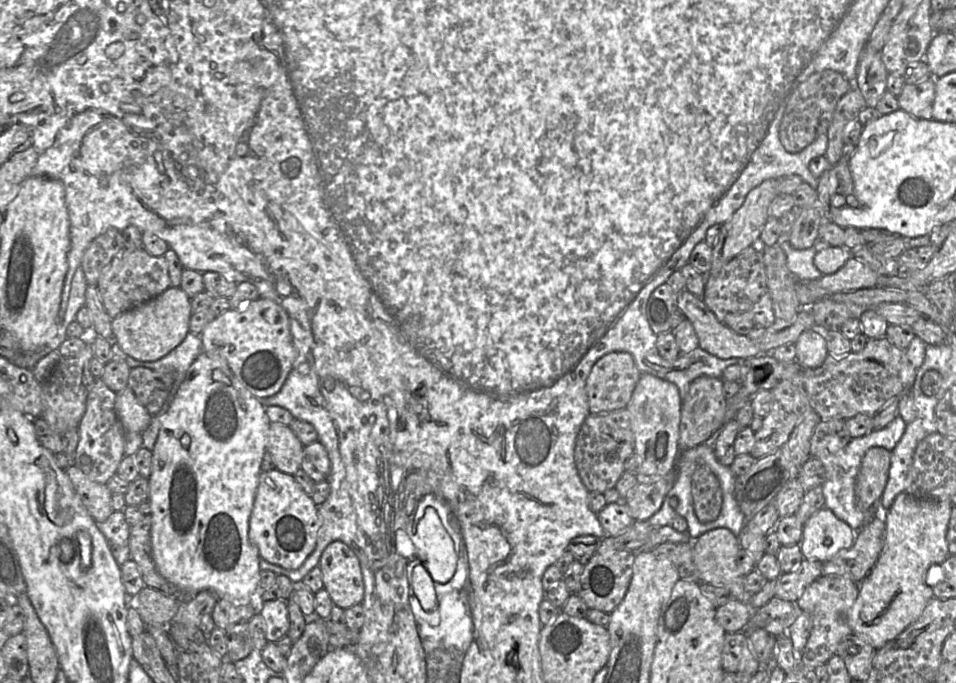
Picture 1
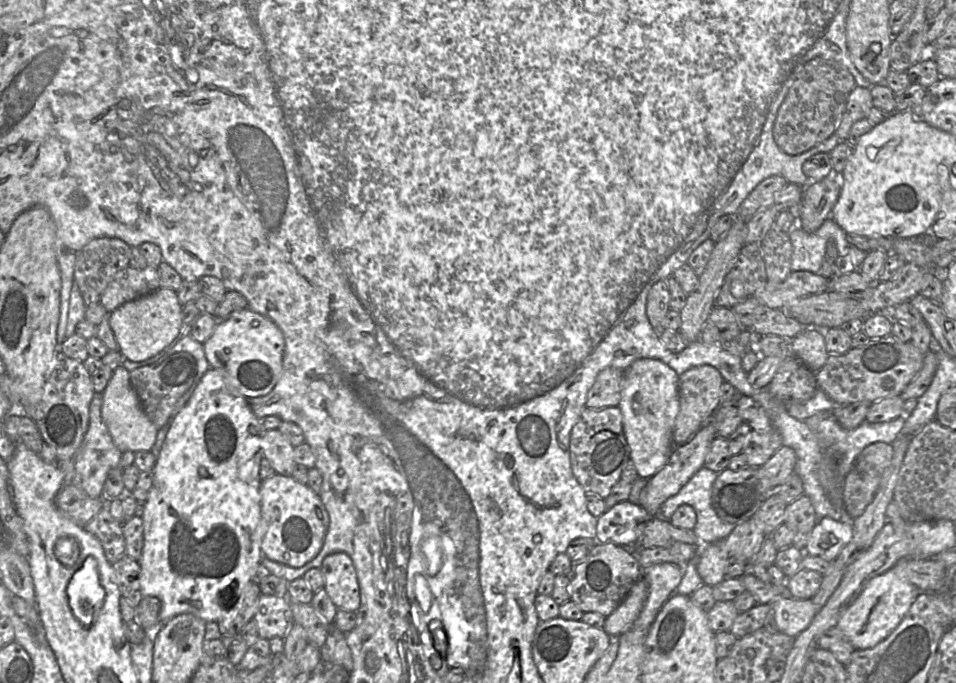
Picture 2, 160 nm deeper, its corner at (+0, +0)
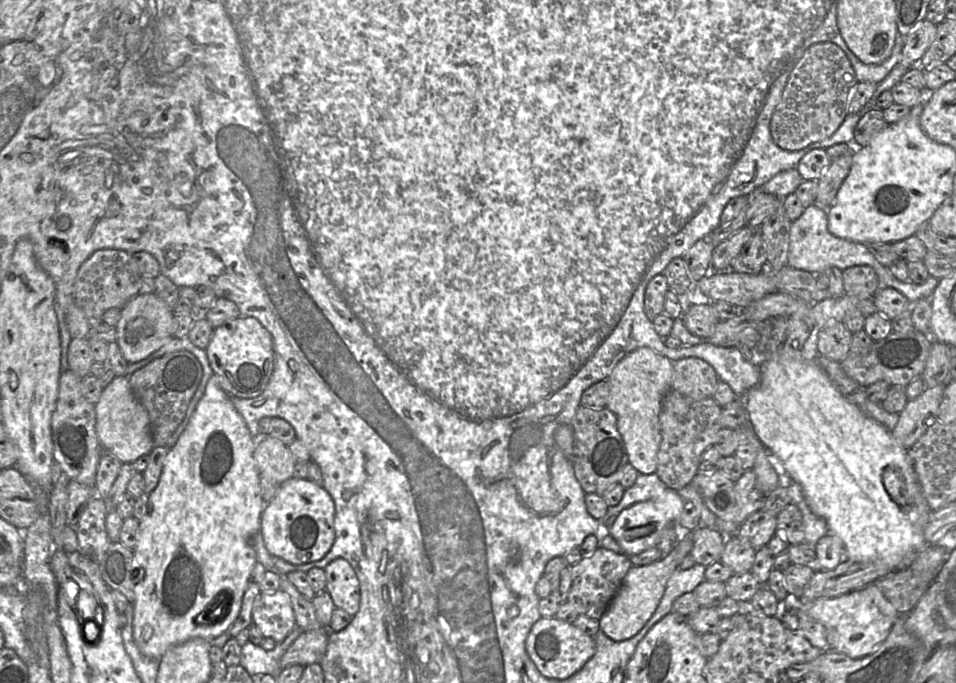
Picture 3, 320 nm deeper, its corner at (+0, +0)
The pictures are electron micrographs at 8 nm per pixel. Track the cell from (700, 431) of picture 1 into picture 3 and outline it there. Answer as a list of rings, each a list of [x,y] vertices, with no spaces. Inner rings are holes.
[[[688,357],[674,362],[672,389],[695,400],[713,397],[720,379],[705,360]]]

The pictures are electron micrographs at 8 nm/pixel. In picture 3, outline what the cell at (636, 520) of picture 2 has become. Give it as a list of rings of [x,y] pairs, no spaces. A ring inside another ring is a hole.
[[[668,488],[656,499],[636,503],[621,511],[607,532],[627,553],[627,556],[639,554],[656,547],[663,530],[669,525],[677,524],[684,504],[685,500],[678,492]]]

